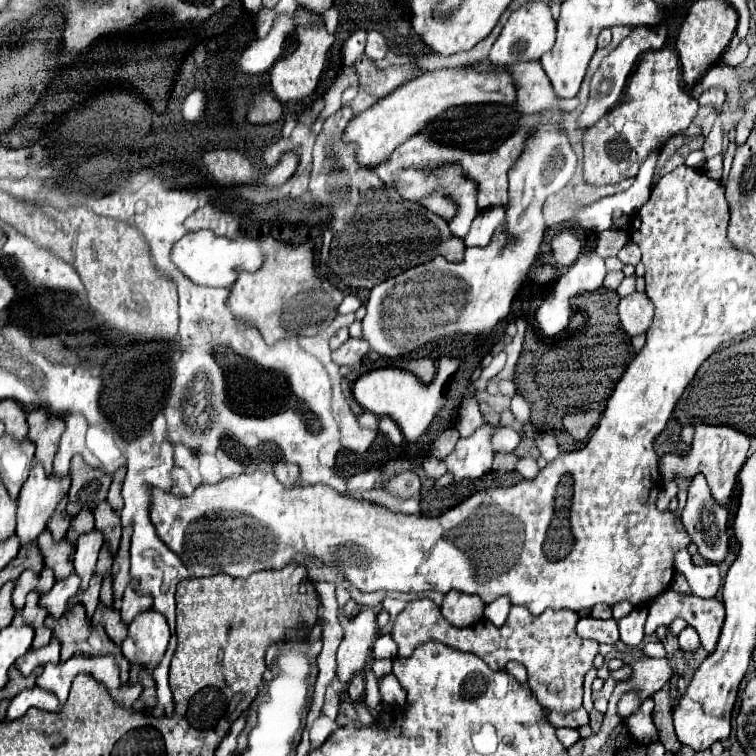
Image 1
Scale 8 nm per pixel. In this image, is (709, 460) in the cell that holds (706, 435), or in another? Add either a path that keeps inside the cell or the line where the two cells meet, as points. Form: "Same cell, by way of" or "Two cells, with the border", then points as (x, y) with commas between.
Same cell, by way of (713, 448)

